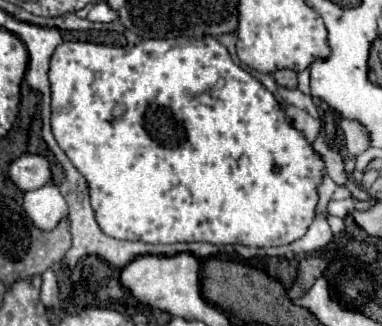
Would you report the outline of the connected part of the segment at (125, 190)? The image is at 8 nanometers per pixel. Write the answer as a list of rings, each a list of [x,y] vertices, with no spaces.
[[[214,36],[202,38],[156,38],[142,40],[134,48],[95,44],[82,41],[64,41],[52,54],[50,60],[50,90],[52,90],[52,134],[58,146],[72,160],[76,170],[86,178],[90,202],[96,212],[98,226],[104,234],[120,240],[138,240],[148,244],[174,244],[174,242],[208,242],[208,244],[244,244],[250,248],[284,246],[308,230],[314,220],[314,208],[318,204],[316,186],[324,176],[322,158],[312,152],[306,138],[290,124],[284,108],[276,102],[254,76],[236,66],[226,50]]]

